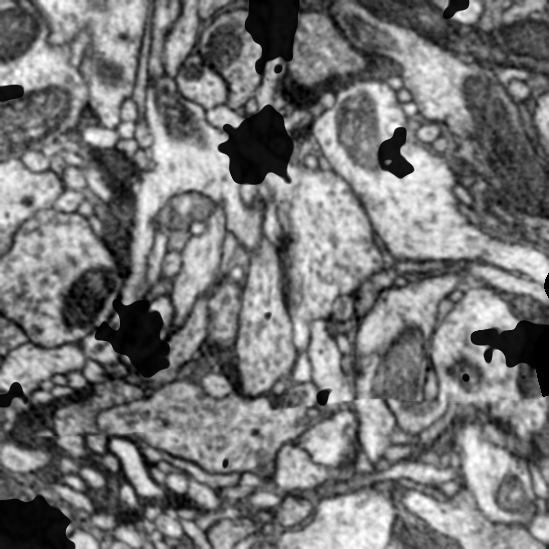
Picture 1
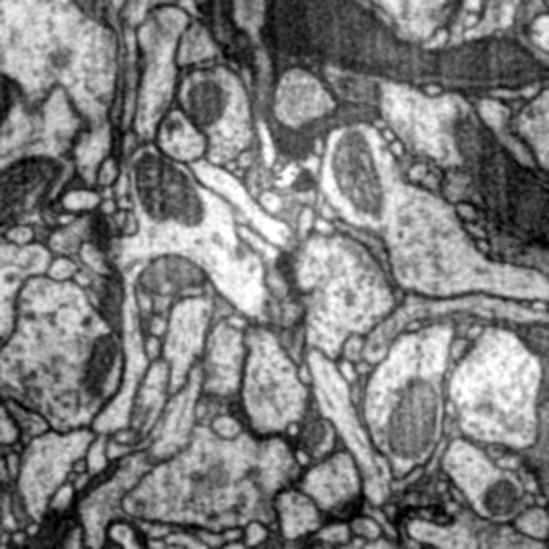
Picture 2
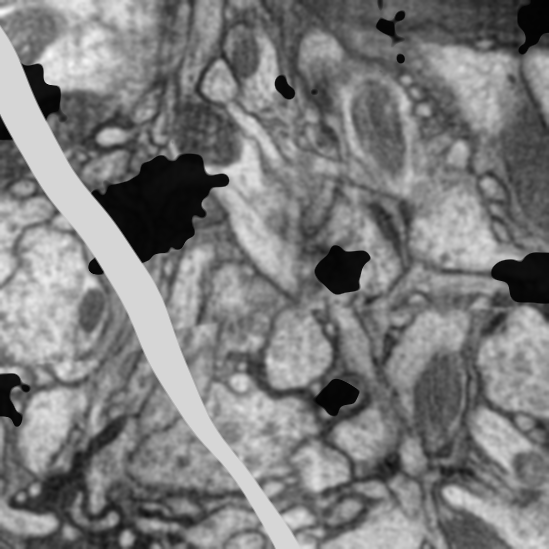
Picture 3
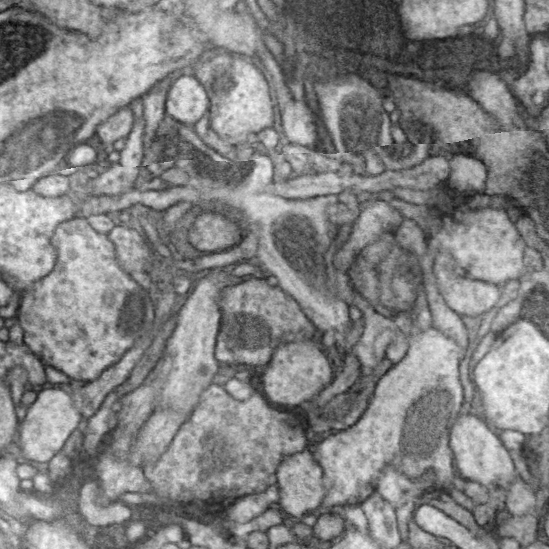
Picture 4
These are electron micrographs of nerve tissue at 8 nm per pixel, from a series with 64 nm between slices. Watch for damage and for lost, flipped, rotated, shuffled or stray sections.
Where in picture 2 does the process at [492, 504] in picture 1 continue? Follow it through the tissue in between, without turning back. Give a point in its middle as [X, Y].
[497, 495]

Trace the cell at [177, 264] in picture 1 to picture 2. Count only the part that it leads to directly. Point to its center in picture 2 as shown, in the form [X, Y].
[158, 326]

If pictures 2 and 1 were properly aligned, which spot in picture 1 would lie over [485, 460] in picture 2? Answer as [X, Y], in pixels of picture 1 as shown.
[493, 441]

